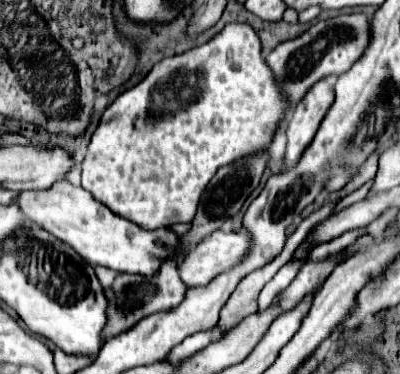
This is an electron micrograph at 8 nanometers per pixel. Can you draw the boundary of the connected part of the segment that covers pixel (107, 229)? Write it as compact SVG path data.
M57 182L49 190L31 190L21 192L17 198L23 214L69 244L79 256L83 256L91 264L107 266L115 272L123 274L141 274L141 276L157 276L161 264L167 256L183 254L181 252L181 236L171 228L145 230L135 222L125 220L113 214L107 206L97 202L89 192L81 186L73 186L69 182Z

